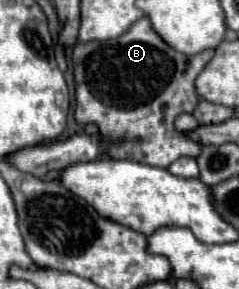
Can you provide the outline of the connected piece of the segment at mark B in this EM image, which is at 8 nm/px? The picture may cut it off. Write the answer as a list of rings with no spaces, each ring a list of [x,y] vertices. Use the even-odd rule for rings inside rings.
[[[141,18],[119,38],[105,40],[105,42],[87,42],[87,44],[79,42],[73,50],[73,74],[77,82],[75,120],[81,124],[95,122],[101,136],[111,136],[111,140],[119,140],[119,144],[115,144],[115,148],[107,152],[107,156],[113,160],[135,160],[141,164],[167,168],[181,156],[199,156],[203,144],[191,140],[183,132],[177,134],[173,122],[179,114],[193,112],[195,104],[199,104],[195,78],[209,64],[213,54],[215,54],[213,50],[203,50],[195,56],[187,56],[173,50],[153,30],[149,18]]]

